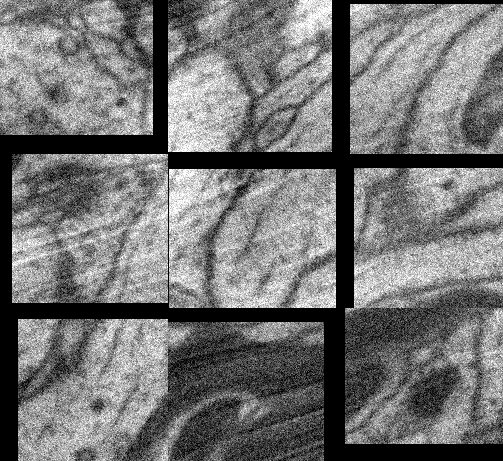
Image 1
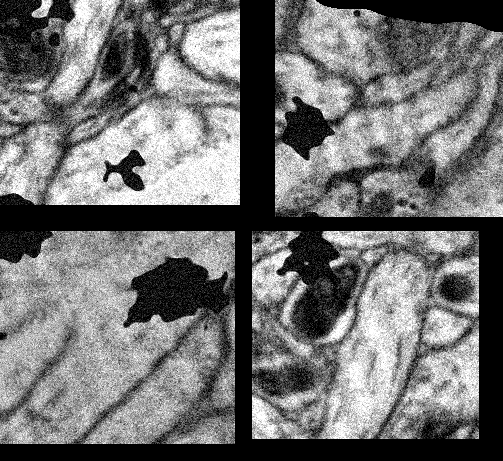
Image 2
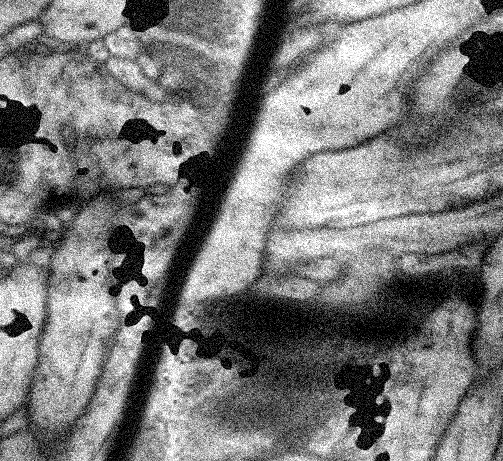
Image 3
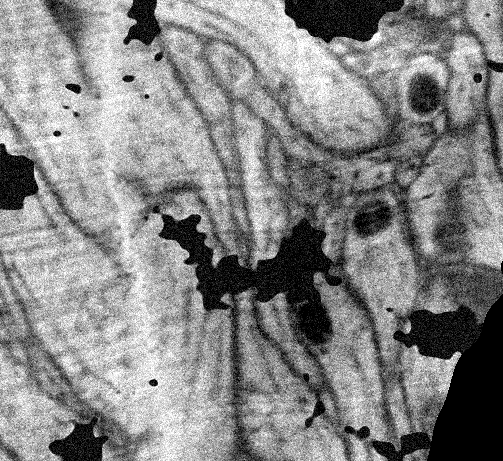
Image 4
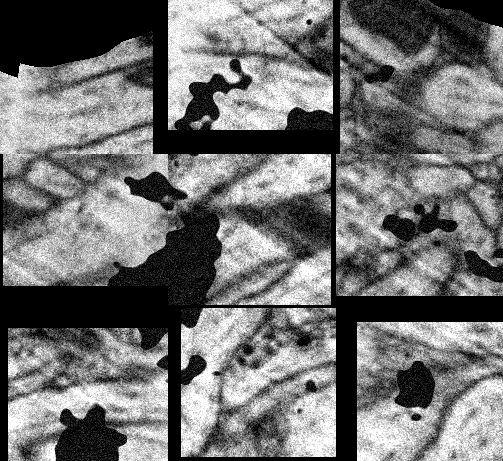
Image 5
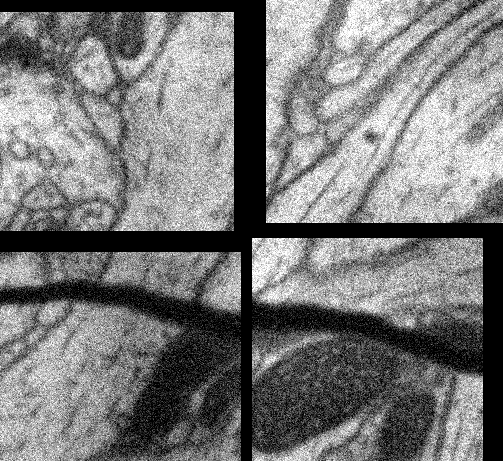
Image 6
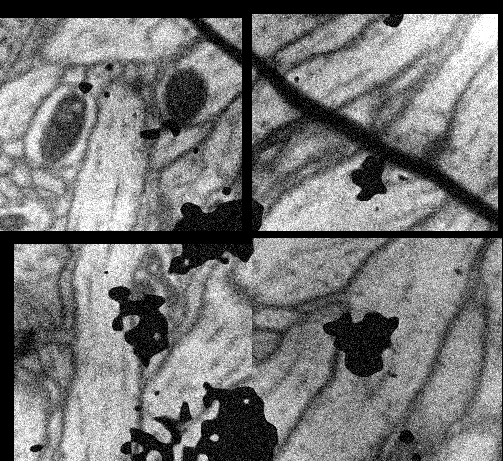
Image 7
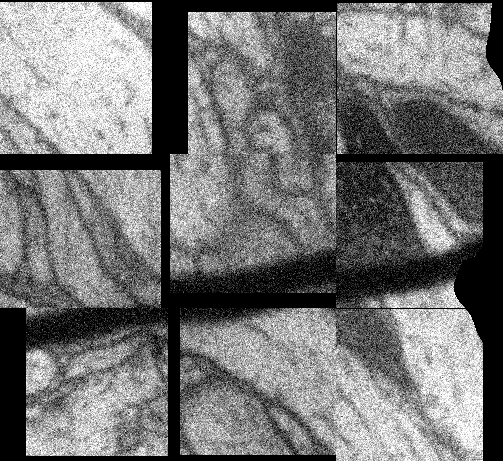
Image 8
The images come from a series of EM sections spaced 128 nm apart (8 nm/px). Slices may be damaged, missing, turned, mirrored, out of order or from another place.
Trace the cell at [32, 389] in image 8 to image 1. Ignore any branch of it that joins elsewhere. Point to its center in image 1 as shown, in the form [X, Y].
[108, 17]

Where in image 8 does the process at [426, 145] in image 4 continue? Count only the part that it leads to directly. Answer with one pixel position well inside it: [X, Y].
[82, 365]

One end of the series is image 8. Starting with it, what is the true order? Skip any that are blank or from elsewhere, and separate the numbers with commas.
8, 6, 1, 3, 5, 4, 7, 2

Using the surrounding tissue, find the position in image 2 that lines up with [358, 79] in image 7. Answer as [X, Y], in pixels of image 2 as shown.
[449, 121]

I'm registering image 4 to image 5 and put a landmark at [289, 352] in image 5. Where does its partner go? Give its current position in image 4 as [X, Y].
[256, 136]

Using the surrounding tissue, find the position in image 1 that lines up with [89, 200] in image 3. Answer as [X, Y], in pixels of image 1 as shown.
[73, 174]

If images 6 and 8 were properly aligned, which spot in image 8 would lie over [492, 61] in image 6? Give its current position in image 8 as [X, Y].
[20, 85]

